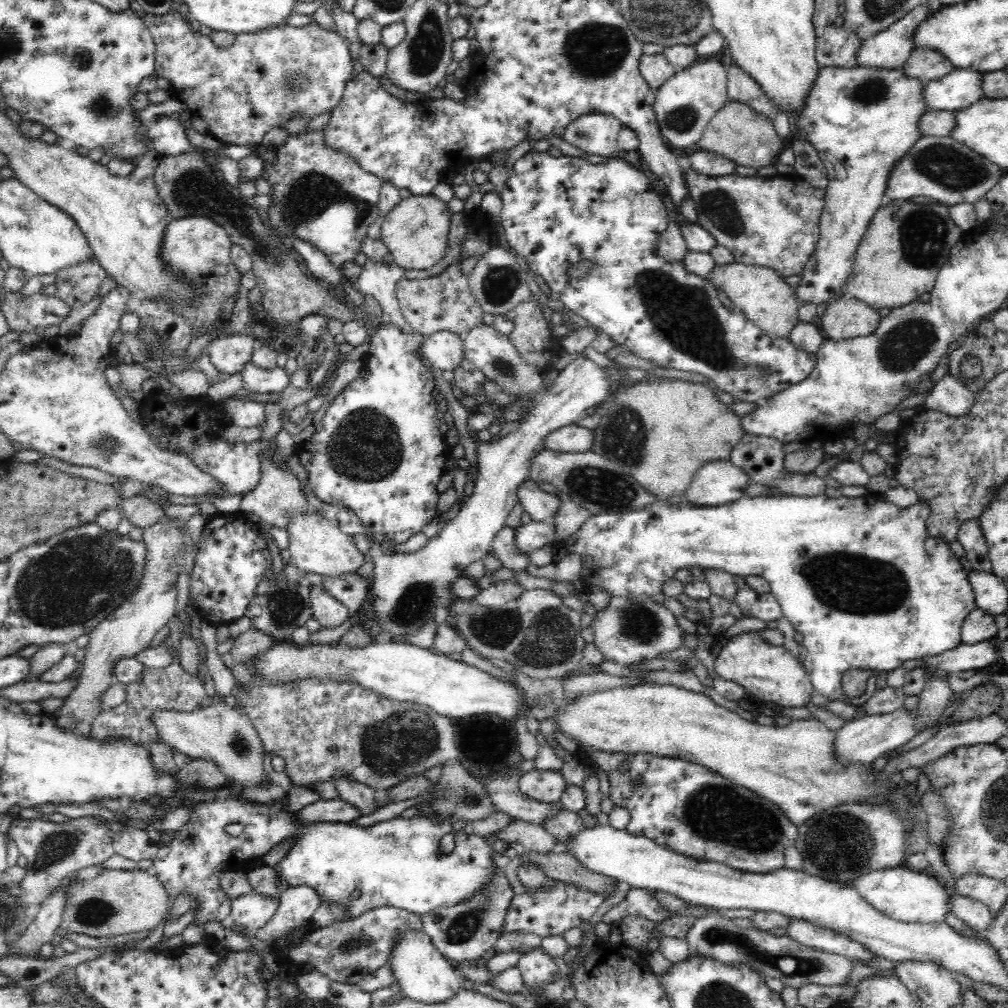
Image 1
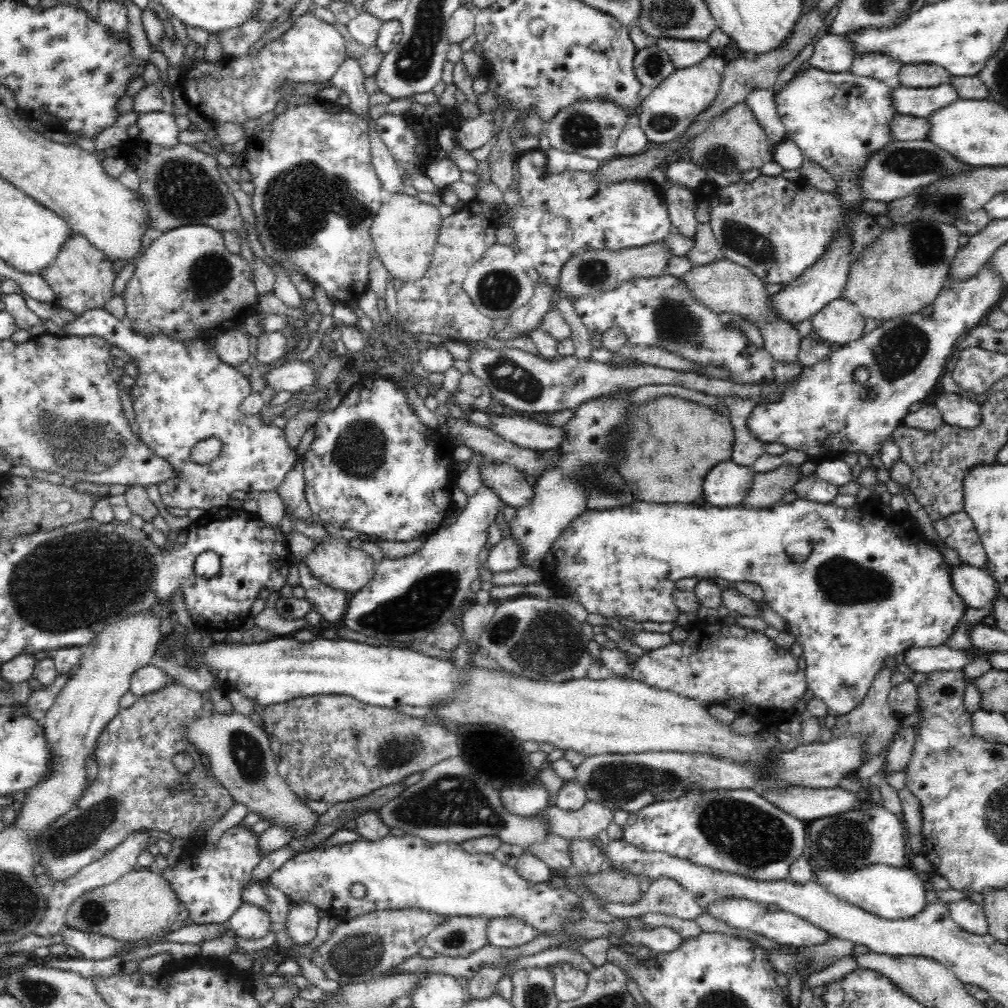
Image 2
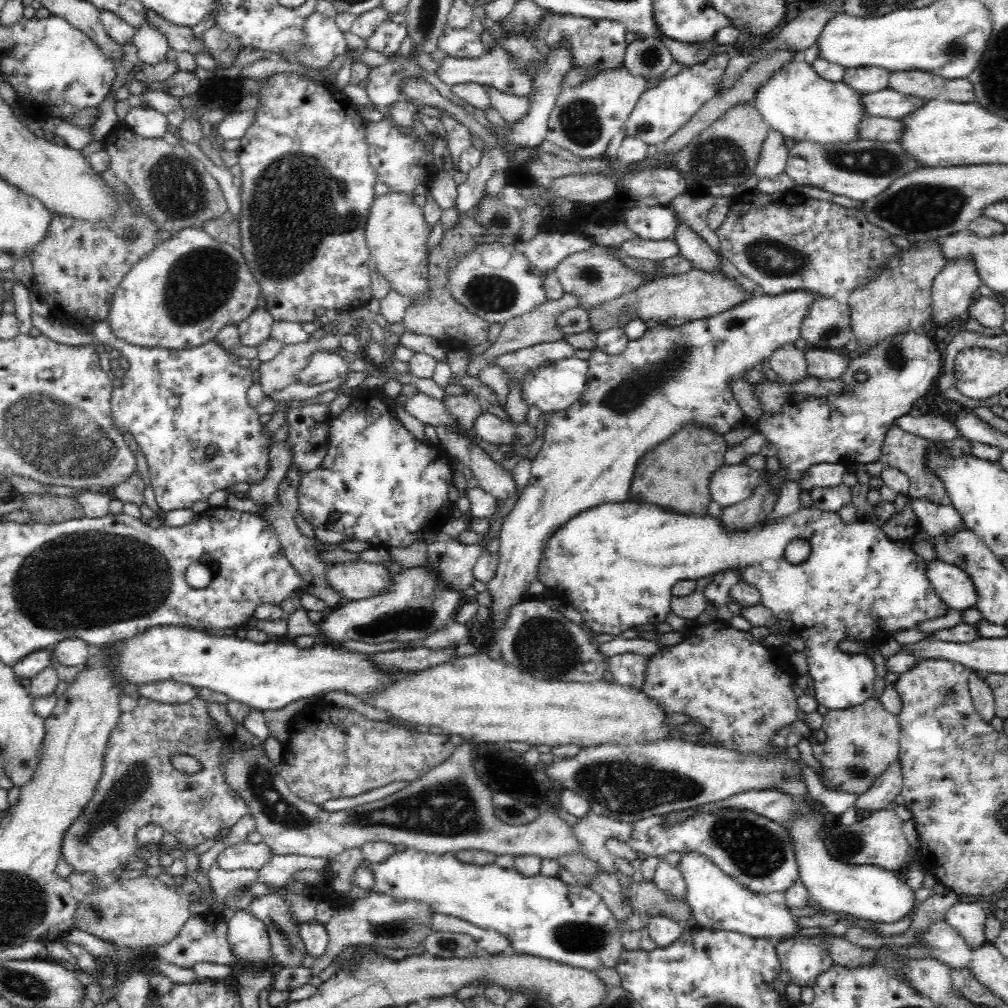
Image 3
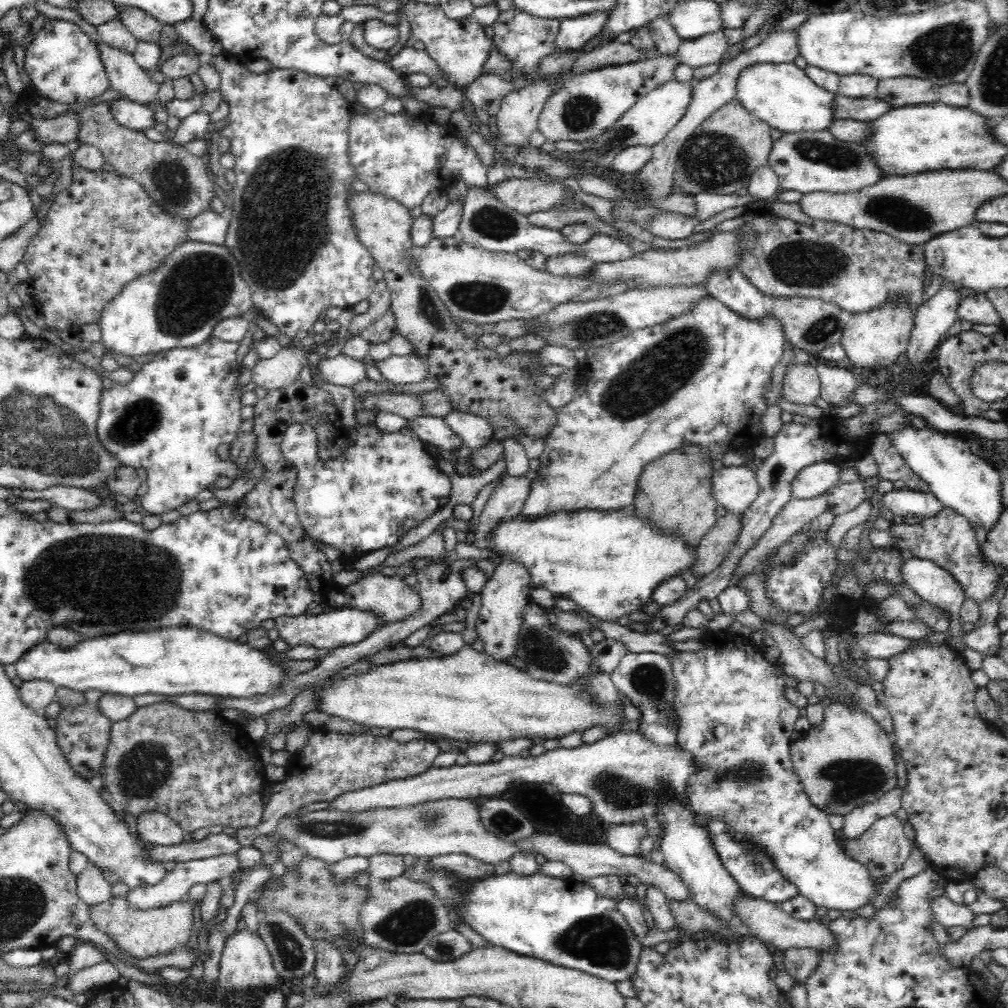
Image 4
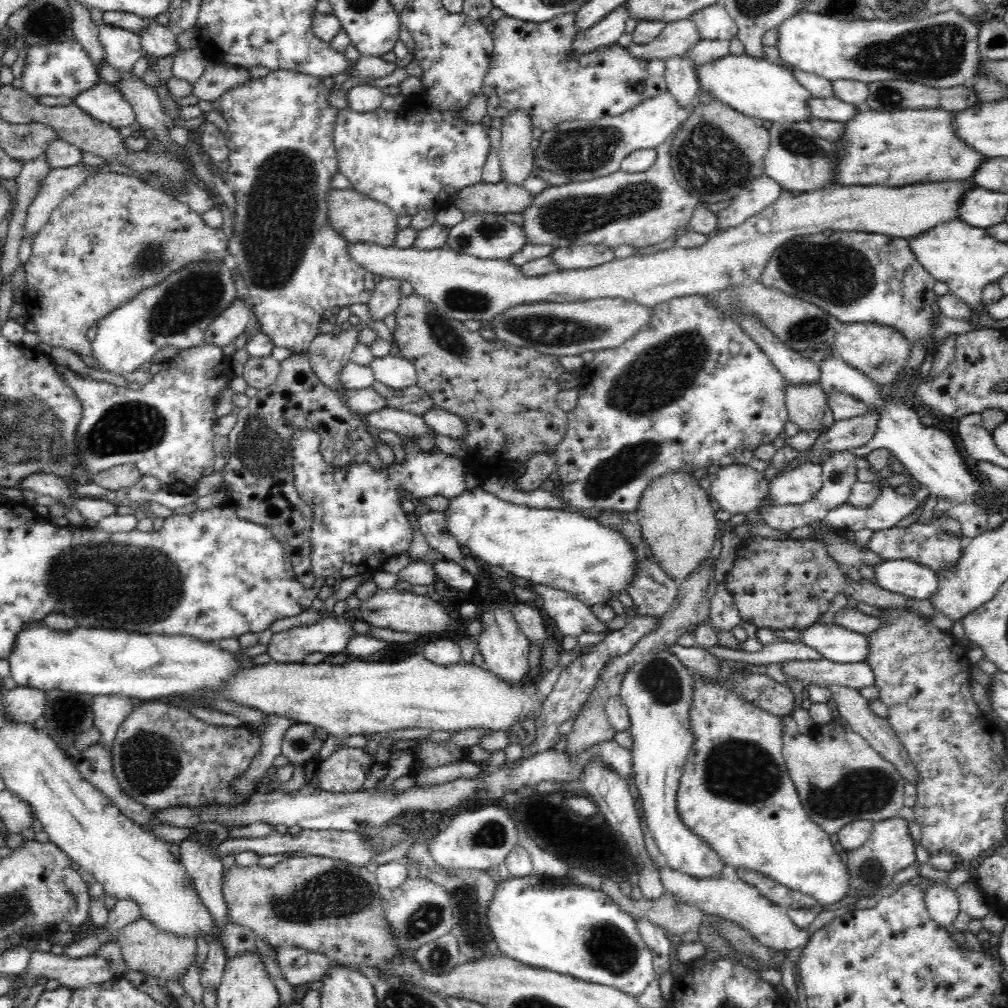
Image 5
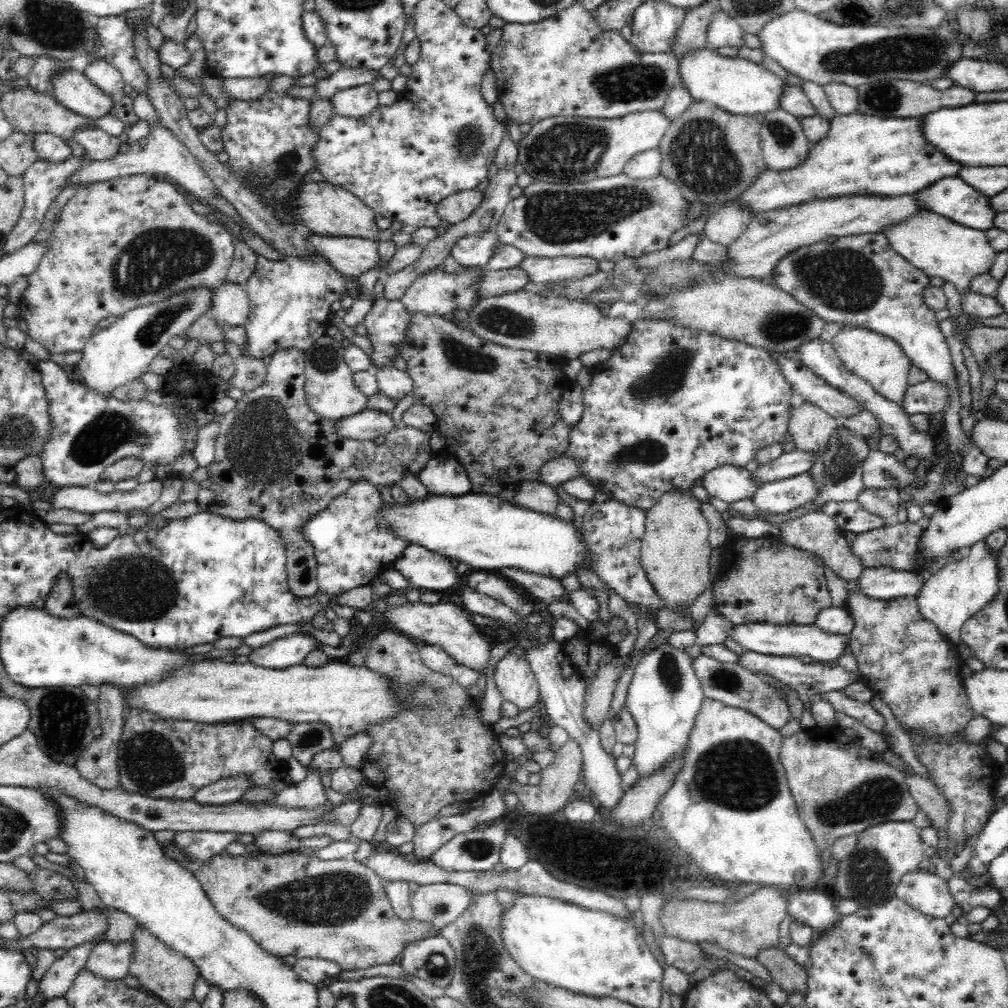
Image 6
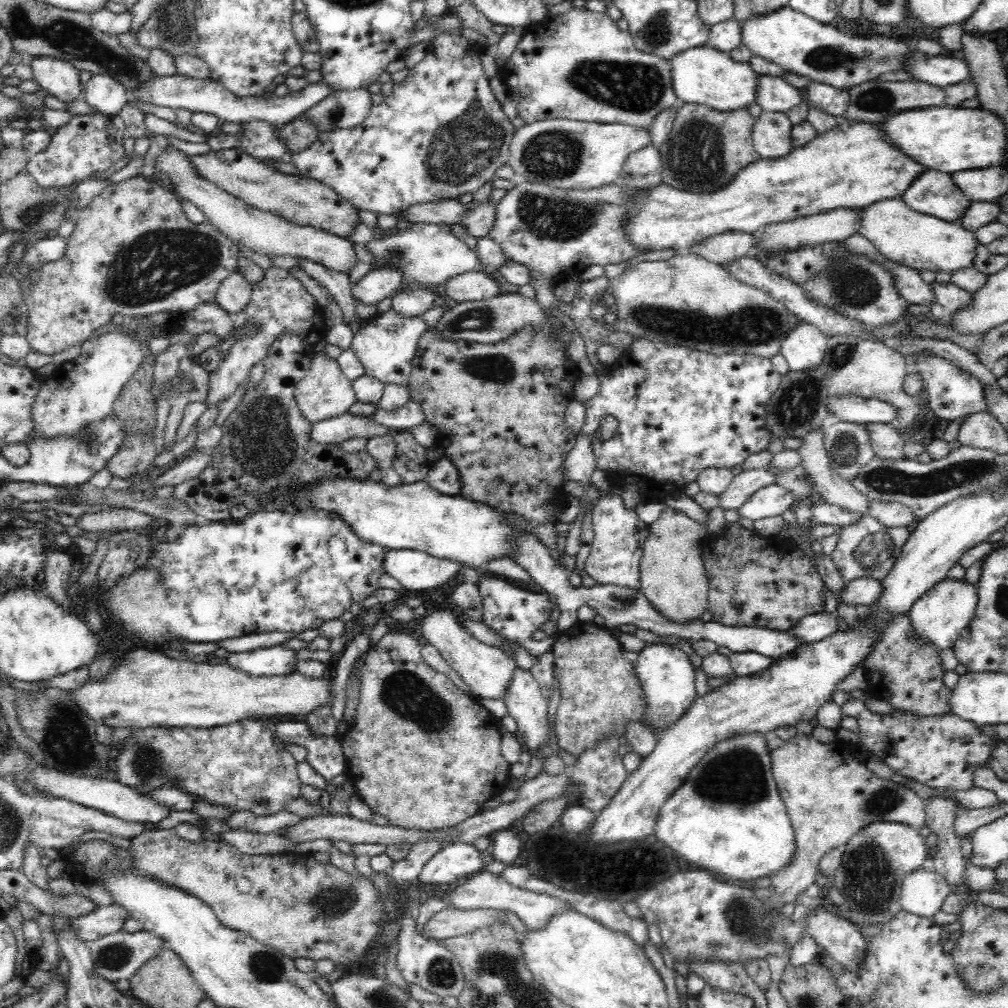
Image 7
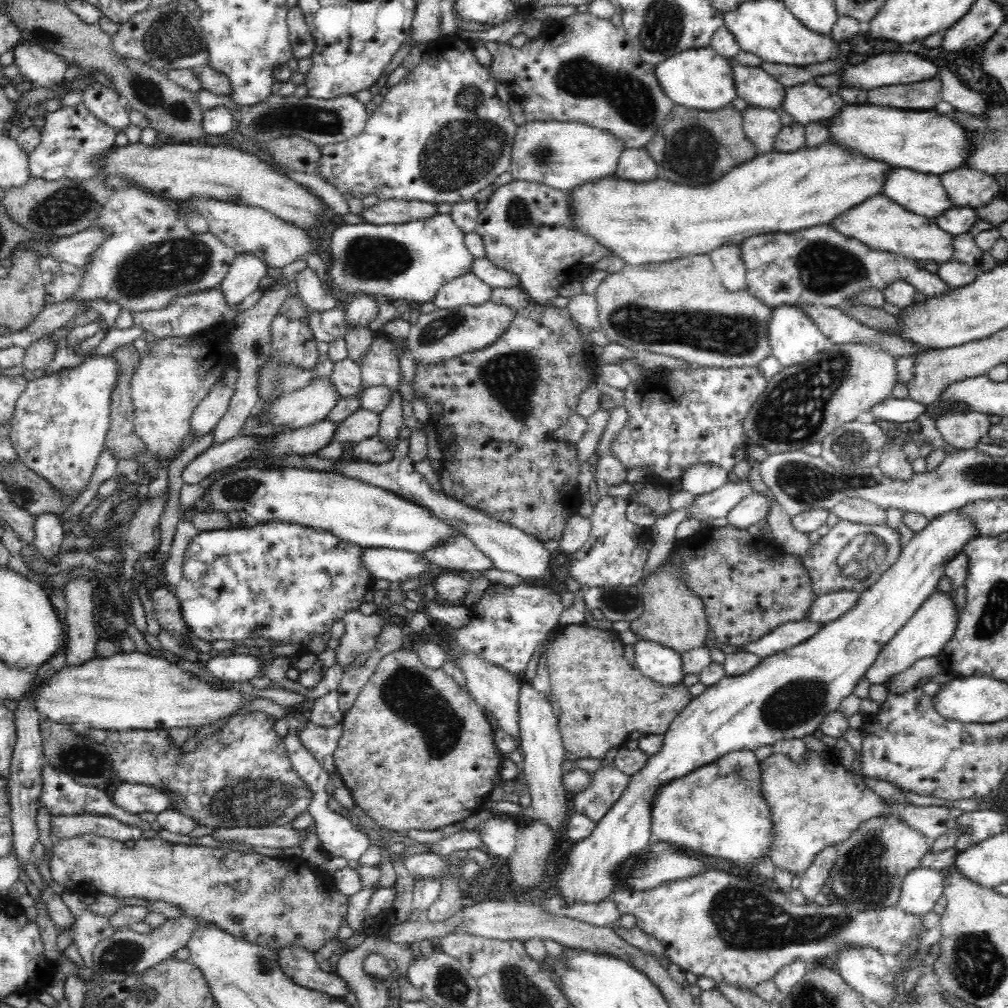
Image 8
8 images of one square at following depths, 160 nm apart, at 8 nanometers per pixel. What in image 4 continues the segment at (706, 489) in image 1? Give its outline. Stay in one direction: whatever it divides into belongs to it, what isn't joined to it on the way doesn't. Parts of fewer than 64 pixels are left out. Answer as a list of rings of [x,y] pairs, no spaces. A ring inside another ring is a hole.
[[[746,465],[718,469],[711,476],[711,490],[726,512],[742,515],[760,492],[756,473]]]

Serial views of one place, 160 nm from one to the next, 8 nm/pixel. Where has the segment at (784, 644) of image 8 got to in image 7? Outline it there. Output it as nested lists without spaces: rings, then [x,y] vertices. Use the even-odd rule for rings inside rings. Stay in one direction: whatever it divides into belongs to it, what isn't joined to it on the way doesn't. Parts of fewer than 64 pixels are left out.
[[[822,611],[800,618],[792,628],[788,628],[786,631],[798,641],[812,643],[826,638],[834,630],[838,630],[836,618],[832,614]]]

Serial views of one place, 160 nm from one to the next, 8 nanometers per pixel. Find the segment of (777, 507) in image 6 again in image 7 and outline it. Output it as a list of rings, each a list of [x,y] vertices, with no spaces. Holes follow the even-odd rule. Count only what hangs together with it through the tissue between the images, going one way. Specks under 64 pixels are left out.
[[[772,483],[752,494],[747,502],[740,505],[738,515],[740,519],[748,518],[754,522],[770,516],[790,515],[794,505],[793,496]]]

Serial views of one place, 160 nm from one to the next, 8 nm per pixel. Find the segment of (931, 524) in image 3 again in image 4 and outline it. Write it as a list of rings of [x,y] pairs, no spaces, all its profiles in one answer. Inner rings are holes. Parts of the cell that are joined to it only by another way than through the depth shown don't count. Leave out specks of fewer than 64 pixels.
[[[894,488],[892,492],[884,494],[880,498],[879,516],[881,507],[890,510],[898,520],[907,516],[933,517],[943,509],[942,504],[930,491],[921,493],[909,488]]]

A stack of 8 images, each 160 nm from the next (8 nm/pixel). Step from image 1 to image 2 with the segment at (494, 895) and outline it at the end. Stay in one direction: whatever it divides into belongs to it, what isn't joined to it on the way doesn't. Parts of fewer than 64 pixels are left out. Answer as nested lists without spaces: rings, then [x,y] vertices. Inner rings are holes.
[[[449,917],[425,938],[425,944],[432,948],[436,955],[468,956],[488,946],[486,939],[488,922],[488,919],[480,917]]]

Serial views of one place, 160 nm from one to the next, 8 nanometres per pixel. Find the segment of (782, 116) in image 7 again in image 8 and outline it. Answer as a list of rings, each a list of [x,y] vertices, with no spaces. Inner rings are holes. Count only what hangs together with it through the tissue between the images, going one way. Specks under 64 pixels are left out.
[[[748,105],[742,112],[742,130],[758,153],[768,153],[774,146],[774,136],[783,127],[775,110]]]

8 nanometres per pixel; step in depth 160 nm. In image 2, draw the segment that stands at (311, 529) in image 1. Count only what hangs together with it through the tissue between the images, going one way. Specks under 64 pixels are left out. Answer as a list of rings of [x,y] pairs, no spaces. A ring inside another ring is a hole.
[[[334,535],[323,543],[317,543],[314,551],[305,558],[305,561],[312,576],[334,590],[346,592],[350,596],[359,593],[372,580],[377,567],[374,559],[364,553],[362,549],[354,550],[352,547],[348,547],[346,539]]]

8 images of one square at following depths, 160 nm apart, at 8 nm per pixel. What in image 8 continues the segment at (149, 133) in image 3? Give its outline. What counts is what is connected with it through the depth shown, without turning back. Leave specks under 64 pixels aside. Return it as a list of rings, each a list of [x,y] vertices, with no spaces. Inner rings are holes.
[[[18,41],[12,51],[21,79],[30,80],[34,86],[50,88],[62,84],[64,76],[70,73],[64,58],[34,42]]]

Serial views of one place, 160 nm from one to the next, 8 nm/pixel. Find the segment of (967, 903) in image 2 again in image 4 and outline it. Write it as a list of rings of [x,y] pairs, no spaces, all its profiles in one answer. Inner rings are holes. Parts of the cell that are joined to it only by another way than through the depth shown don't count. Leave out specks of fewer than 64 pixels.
[[[943,893],[930,900],[930,906],[933,918],[938,924],[946,927],[966,927],[970,929],[972,920],[975,916],[966,904],[958,905],[954,903],[947,895]]]

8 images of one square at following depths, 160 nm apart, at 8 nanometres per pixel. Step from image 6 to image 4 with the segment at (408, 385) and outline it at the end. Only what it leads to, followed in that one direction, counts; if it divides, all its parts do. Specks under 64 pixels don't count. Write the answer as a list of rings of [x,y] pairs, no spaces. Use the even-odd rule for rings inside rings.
[[[388,356],[375,362],[375,368],[382,373],[386,381],[399,384],[416,384],[426,379],[426,366],[416,356]]]

